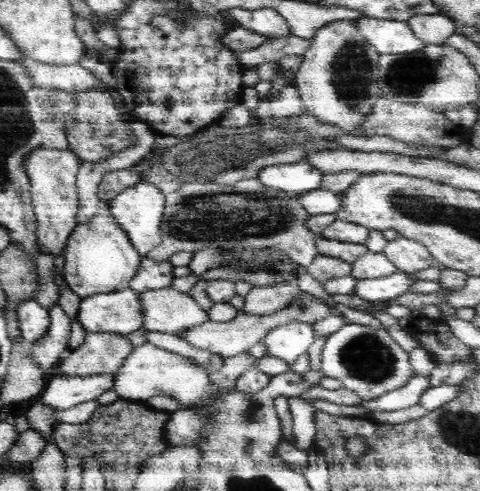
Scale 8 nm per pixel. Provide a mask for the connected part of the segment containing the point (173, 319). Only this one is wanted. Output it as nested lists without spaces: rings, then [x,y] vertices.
[[[167,287],[144,292],[140,294],[139,298],[140,303],[142,303],[142,311],[144,311],[142,328],[148,331],[160,331],[174,336],[178,336],[178,334],[182,336],[190,328],[209,320],[208,313],[192,299],[193,297],[190,293],[182,294],[178,290]]]

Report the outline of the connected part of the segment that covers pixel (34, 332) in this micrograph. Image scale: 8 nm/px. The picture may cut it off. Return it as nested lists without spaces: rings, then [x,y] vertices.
[[[35,298],[18,304],[16,319],[18,319],[20,334],[32,345],[40,343],[45,338],[44,334],[48,332],[51,323],[48,309],[40,306]]]

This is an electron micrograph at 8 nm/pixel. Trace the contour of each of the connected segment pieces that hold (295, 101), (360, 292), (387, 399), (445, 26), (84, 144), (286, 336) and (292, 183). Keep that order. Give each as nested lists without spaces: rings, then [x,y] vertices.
[[[296,86],[282,88],[273,100],[259,101],[253,109],[254,123],[271,121],[273,118],[299,117],[302,114],[302,99]]]
[[[397,271],[389,276],[380,278],[358,279],[354,294],[367,301],[387,301],[396,296],[408,294],[412,284],[418,282],[408,273]]]
[[[416,375],[399,389],[387,392],[380,396],[380,398],[376,398],[376,400],[362,400],[362,402],[358,402],[356,405],[366,407],[369,412],[400,410],[401,408],[408,408],[409,406],[419,404],[420,395],[428,387],[430,387],[429,377]]]
[[[433,11],[410,17],[407,23],[414,34],[426,44],[442,45],[448,37],[457,32],[457,26],[452,19]]]
[[[101,80],[99,89],[77,93],[77,107],[75,108],[75,121],[67,132],[69,149],[81,162],[95,163],[100,159],[109,157],[112,153],[132,148],[136,144],[129,122],[122,119],[120,113],[112,106],[112,95]]]
[[[292,321],[272,328],[264,337],[262,345],[269,356],[282,359],[292,366],[300,355],[308,352],[317,338],[312,324]]]
[[[302,161],[266,166],[254,179],[270,188],[300,194],[318,189],[322,176],[322,171],[318,171],[308,161]]]

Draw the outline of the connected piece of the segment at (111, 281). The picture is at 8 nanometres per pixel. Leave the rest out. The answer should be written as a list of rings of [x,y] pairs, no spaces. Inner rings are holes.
[[[100,201],[100,211],[86,224],[80,224],[74,227],[70,238],[68,238],[65,254],[65,274],[64,280],[69,290],[76,293],[80,298],[86,298],[100,293],[121,292],[129,288],[129,283],[139,272],[143,256],[131,244],[127,233],[120,224],[117,224],[111,212],[108,212],[110,206],[108,201]]]

